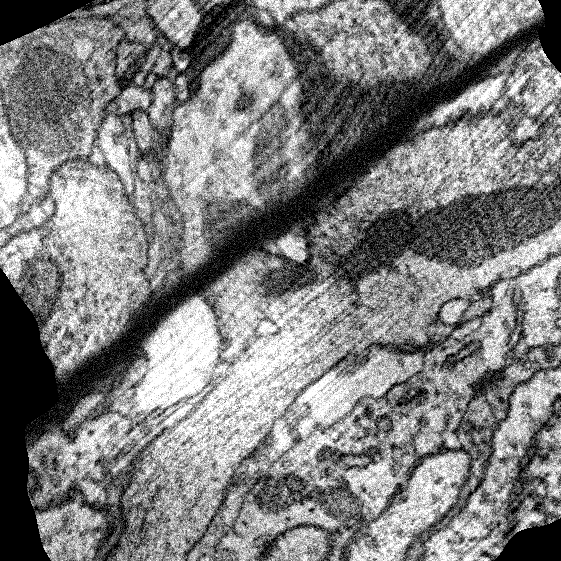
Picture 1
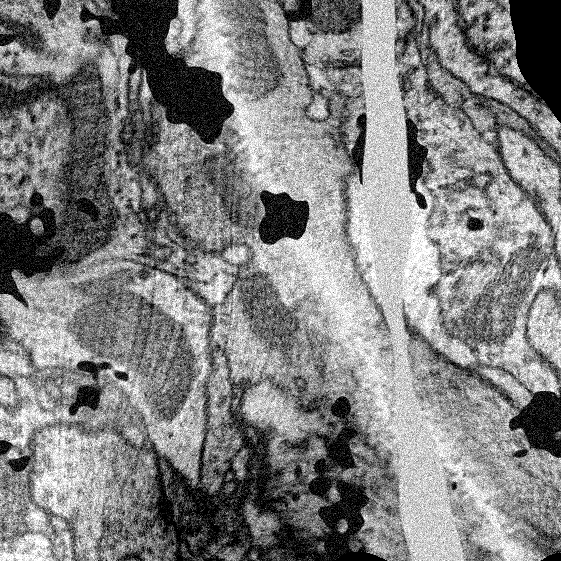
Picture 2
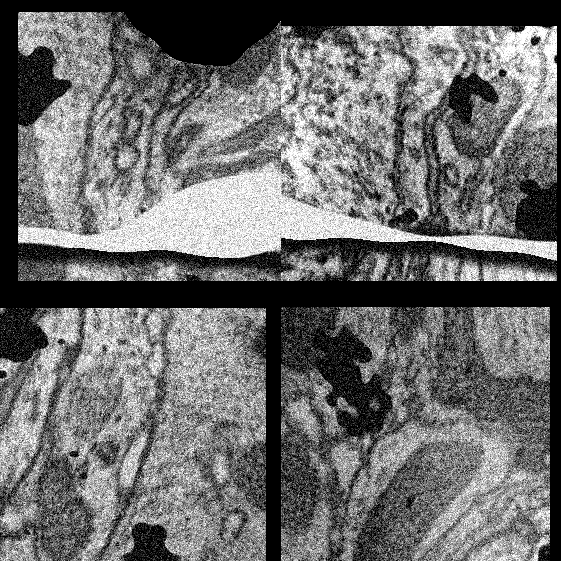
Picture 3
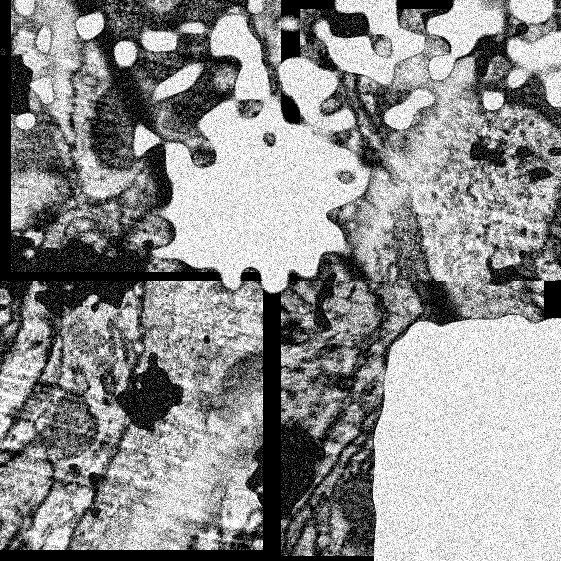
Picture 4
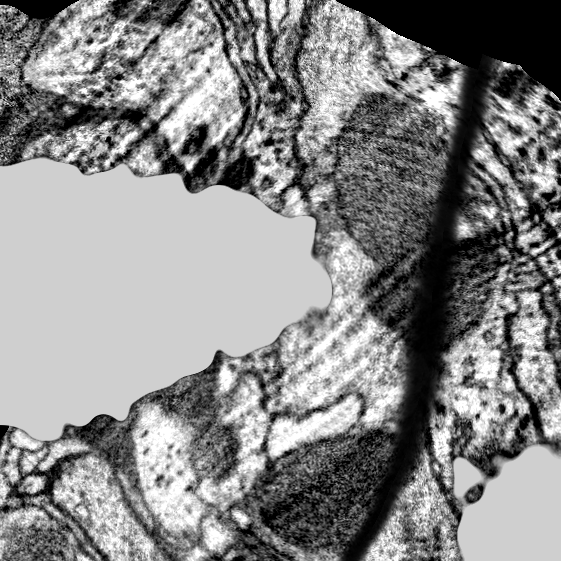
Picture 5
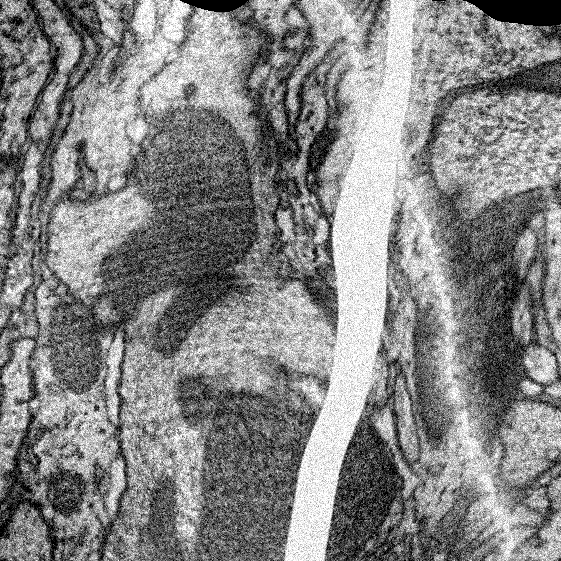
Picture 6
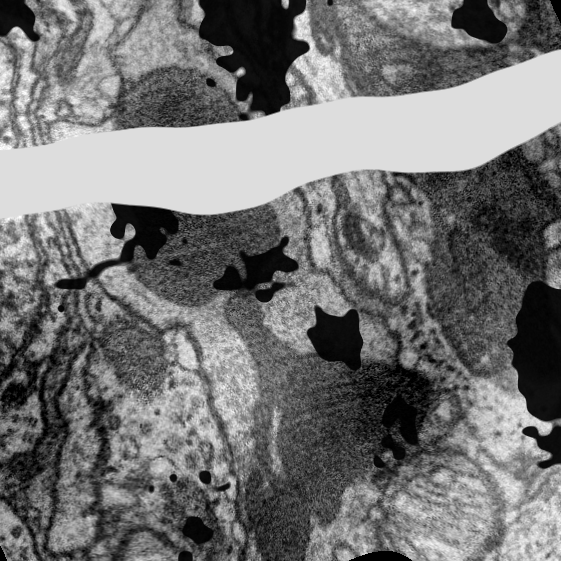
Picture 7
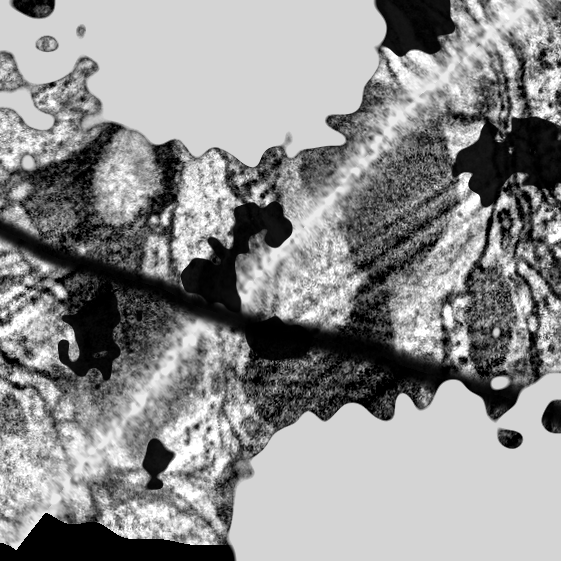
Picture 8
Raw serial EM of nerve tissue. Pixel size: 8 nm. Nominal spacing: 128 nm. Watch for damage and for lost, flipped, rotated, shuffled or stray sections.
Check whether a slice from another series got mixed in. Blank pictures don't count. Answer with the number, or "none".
none

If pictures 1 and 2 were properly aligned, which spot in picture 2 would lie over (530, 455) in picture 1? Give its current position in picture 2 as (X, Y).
(498, 60)

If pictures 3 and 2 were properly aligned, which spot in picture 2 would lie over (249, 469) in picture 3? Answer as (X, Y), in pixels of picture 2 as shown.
(297, 336)

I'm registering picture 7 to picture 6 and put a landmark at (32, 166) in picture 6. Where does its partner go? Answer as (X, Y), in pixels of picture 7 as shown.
(29, 116)

